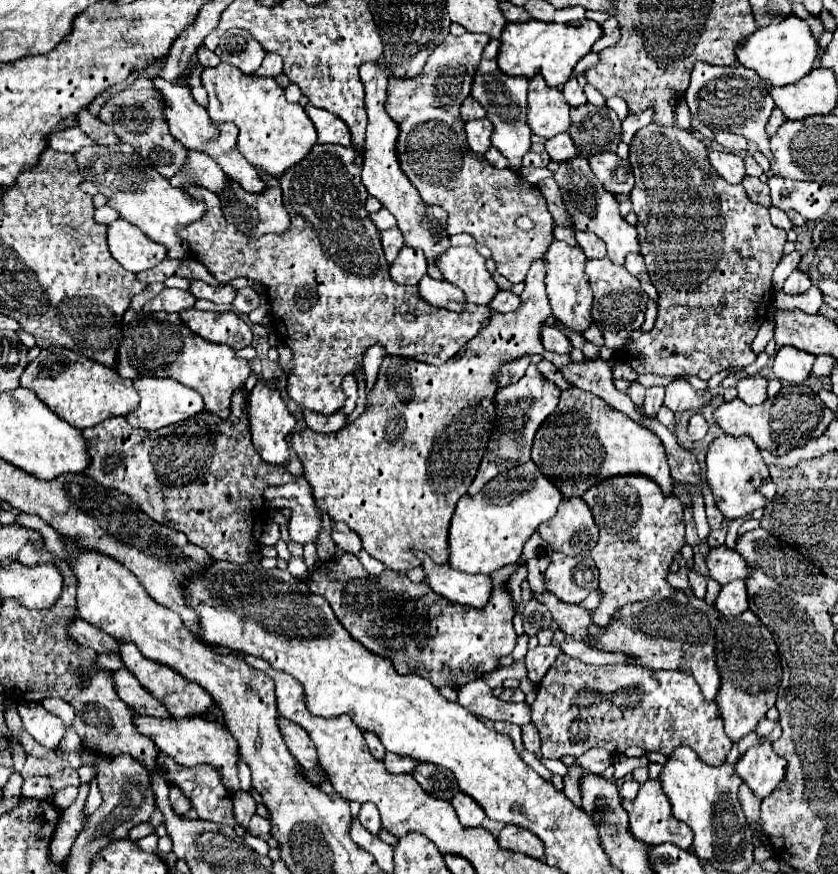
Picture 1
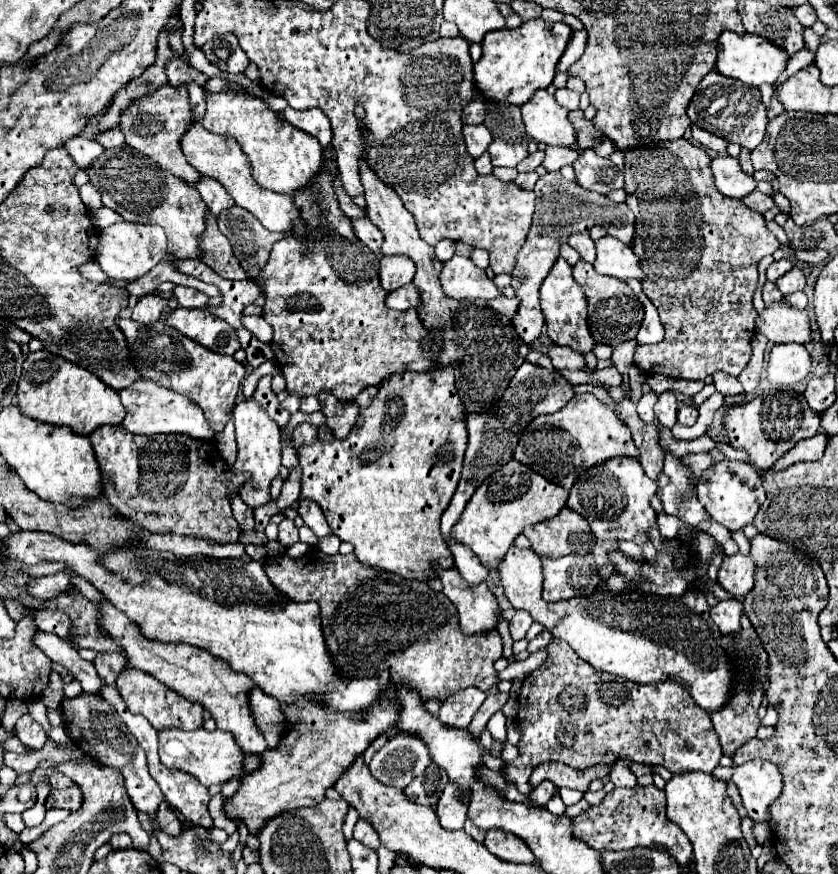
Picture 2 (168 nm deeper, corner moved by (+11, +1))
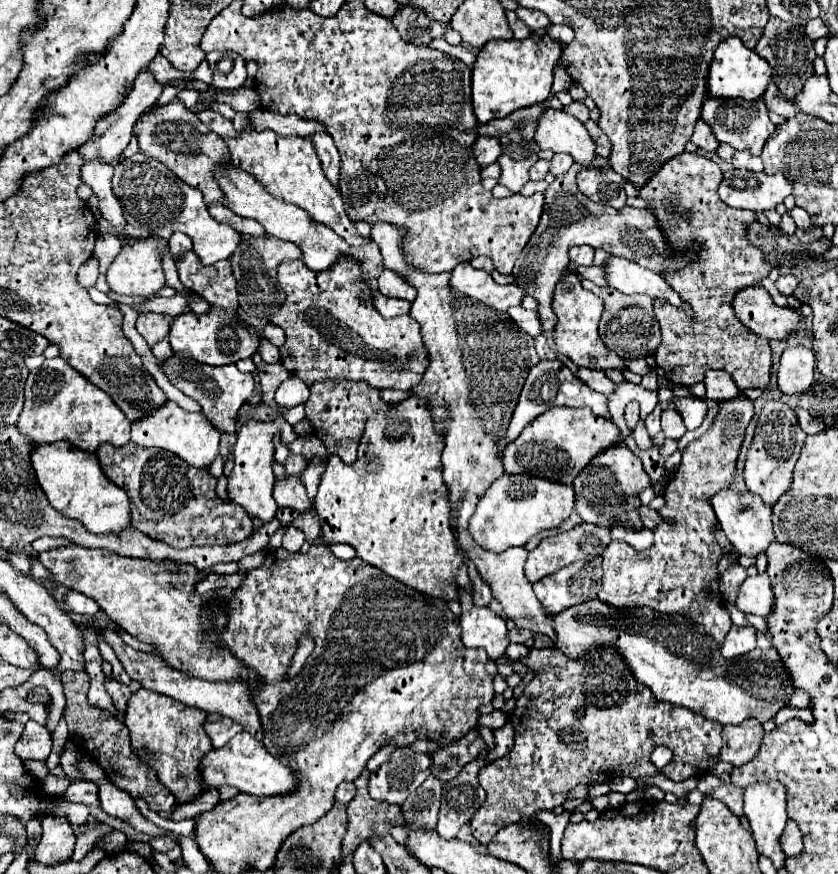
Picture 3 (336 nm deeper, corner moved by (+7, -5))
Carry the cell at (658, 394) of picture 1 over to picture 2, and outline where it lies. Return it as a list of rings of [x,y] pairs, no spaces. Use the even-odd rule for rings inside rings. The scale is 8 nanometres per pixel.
[[[649,392],[649,394],[643,394],[643,398],[639,400],[637,404],[637,412],[639,412],[639,418],[643,422],[653,422],[655,420],[655,414],[653,414],[653,406],[657,402],[657,394],[655,392]]]

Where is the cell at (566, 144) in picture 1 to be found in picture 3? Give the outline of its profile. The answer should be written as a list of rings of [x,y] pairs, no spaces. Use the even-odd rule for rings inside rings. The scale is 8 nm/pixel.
[[[555,154],[551,160],[551,174],[559,176],[565,174],[573,166],[573,158],[569,154]]]

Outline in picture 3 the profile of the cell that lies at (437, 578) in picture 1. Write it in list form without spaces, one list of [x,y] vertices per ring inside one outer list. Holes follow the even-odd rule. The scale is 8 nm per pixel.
[[[459,590],[463,644],[469,648],[485,648],[491,660],[499,660],[509,646],[505,620],[489,606],[475,606],[467,590]]]

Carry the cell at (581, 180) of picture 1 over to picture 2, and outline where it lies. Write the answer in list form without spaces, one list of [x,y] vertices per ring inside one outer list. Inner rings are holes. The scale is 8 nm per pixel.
[[[603,236],[597,240],[595,246],[597,246],[597,258],[593,262],[593,268],[599,274],[613,276],[623,282],[627,282],[631,278],[643,282],[647,278],[643,274],[639,258],[621,240],[617,240],[613,236]]]

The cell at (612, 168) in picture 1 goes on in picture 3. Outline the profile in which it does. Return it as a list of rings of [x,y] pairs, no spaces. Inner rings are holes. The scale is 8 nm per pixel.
[[[611,166],[605,168],[585,168],[577,174],[579,190],[593,202],[603,202],[613,208],[625,206],[623,176],[617,174]]]

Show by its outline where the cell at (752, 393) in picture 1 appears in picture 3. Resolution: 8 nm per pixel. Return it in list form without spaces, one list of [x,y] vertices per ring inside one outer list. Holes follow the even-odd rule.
[[[711,370],[705,374],[705,388],[707,400],[731,400],[737,398],[741,394],[741,390],[735,386],[735,382],[731,380],[731,374],[727,374],[725,370]]]

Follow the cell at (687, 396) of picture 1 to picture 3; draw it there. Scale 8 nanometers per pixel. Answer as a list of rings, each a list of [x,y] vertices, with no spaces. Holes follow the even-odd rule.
[[[667,408],[663,410],[663,416],[661,416],[661,428],[665,432],[667,438],[681,438],[687,428],[683,426],[683,420],[681,420],[681,414],[675,410],[675,408]]]

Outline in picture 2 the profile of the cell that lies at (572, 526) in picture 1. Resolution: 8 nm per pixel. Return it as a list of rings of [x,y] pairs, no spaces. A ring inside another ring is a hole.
[[[567,506],[555,518],[527,526],[523,532],[529,538],[533,552],[541,558],[589,554],[595,546],[589,522]]]

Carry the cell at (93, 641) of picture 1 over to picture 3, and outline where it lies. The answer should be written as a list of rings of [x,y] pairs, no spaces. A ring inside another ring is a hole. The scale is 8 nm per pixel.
[[[107,678],[107,680],[105,680],[105,688],[107,688],[107,692],[111,694],[111,698],[113,698],[115,706],[119,708],[119,712],[123,712],[123,710],[125,710],[125,704],[127,704],[127,698],[131,696],[129,686],[117,682],[115,678]]]

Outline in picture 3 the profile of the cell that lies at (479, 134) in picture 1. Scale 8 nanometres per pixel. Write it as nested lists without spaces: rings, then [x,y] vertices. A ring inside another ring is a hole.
[[[477,136],[475,144],[473,144],[473,154],[475,154],[475,158],[477,158],[481,168],[485,168],[487,164],[493,164],[499,158],[499,154],[501,154],[499,138]]]

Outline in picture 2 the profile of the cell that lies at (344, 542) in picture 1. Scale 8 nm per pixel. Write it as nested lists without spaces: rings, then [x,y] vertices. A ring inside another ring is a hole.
[[[301,498],[301,500],[297,502],[297,512],[299,512],[299,516],[303,518],[303,522],[305,522],[319,538],[325,538],[325,536],[331,534],[331,528],[327,526],[325,516],[323,516],[321,508],[319,508],[315,502],[311,502],[311,500],[307,500],[307,498]]]

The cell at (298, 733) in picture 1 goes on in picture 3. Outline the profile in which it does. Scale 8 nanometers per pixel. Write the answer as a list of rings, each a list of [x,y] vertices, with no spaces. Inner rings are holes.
[[[105,628],[105,630],[99,630],[107,642],[111,644],[111,648],[115,650],[115,654],[119,656],[125,672],[137,680],[143,688],[147,690],[153,690],[153,692],[159,692],[159,694],[165,694],[177,702],[185,702],[187,706],[195,706],[195,708],[201,708],[205,712],[217,712],[221,716],[227,716],[231,720],[235,720],[237,724],[243,726],[245,732],[249,732],[255,740],[263,740],[263,726],[261,726],[261,718],[257,714],[257,706],[251,698],[251,688],[247,682],[209,682],[209,680],[203,680],[203,678],[195,678],[187,672],[181,672],[181,670],[175,670],[171,666],[167,666],[157,654],[153,652],[139,652],[139,650],[133,650],[129,644],[125,644],[115,630],[111,628]]]

